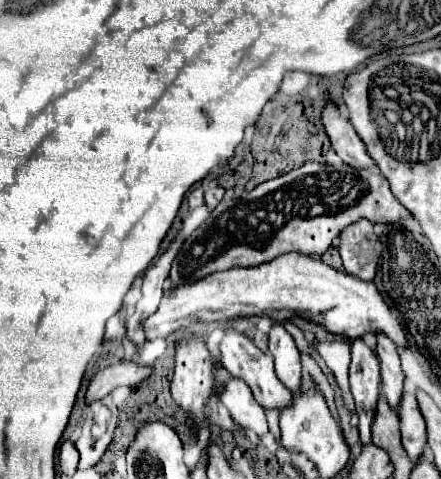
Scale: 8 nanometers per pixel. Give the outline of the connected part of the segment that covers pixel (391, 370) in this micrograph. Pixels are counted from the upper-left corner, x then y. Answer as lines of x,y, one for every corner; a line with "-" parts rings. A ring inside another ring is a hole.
377,335
377,357
381,361
381,391
385,393
387,403
397,409
401,403
401,393
403,393
403,371
399,363
399,353
391,339
385,335

